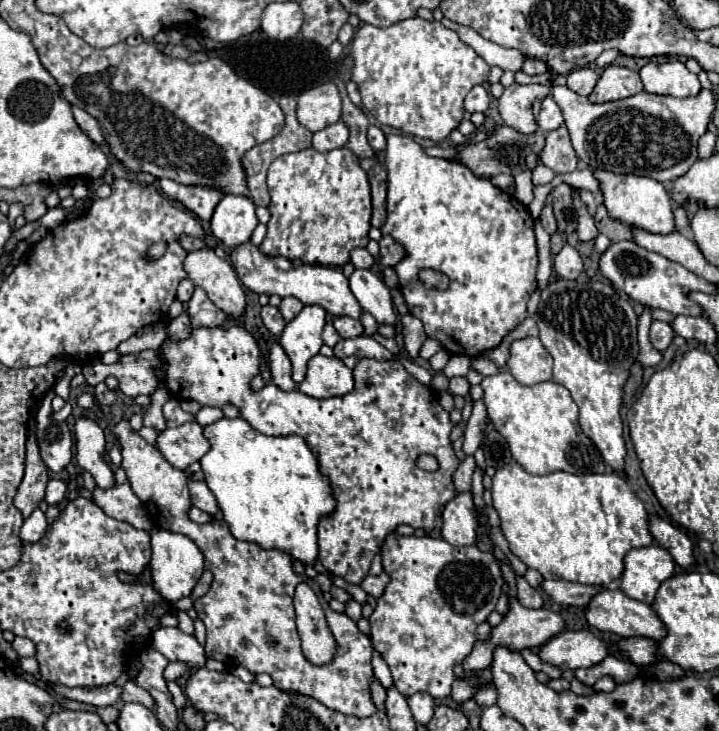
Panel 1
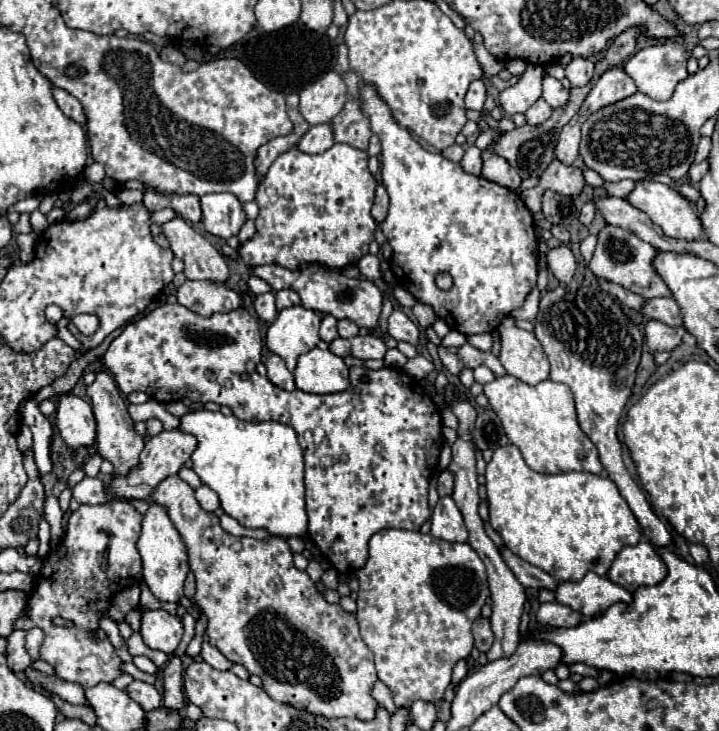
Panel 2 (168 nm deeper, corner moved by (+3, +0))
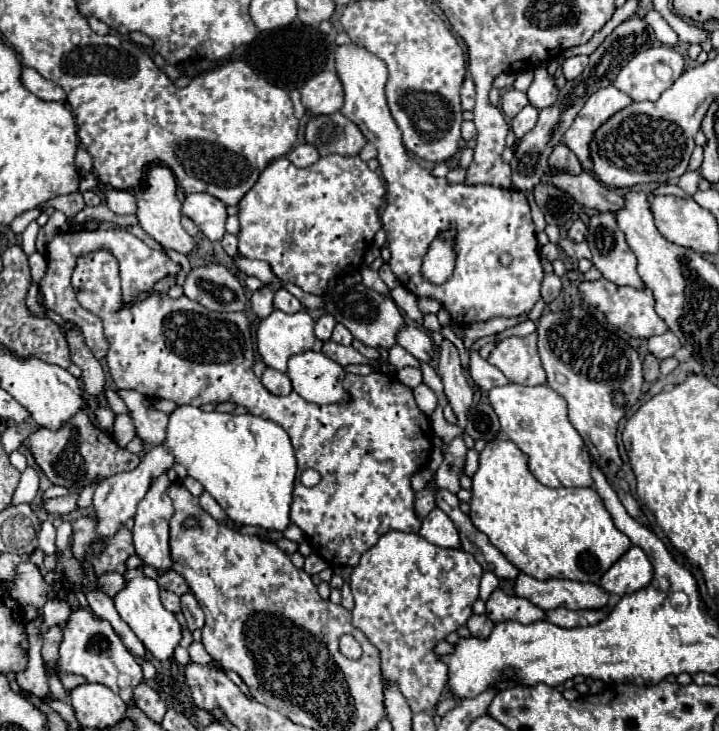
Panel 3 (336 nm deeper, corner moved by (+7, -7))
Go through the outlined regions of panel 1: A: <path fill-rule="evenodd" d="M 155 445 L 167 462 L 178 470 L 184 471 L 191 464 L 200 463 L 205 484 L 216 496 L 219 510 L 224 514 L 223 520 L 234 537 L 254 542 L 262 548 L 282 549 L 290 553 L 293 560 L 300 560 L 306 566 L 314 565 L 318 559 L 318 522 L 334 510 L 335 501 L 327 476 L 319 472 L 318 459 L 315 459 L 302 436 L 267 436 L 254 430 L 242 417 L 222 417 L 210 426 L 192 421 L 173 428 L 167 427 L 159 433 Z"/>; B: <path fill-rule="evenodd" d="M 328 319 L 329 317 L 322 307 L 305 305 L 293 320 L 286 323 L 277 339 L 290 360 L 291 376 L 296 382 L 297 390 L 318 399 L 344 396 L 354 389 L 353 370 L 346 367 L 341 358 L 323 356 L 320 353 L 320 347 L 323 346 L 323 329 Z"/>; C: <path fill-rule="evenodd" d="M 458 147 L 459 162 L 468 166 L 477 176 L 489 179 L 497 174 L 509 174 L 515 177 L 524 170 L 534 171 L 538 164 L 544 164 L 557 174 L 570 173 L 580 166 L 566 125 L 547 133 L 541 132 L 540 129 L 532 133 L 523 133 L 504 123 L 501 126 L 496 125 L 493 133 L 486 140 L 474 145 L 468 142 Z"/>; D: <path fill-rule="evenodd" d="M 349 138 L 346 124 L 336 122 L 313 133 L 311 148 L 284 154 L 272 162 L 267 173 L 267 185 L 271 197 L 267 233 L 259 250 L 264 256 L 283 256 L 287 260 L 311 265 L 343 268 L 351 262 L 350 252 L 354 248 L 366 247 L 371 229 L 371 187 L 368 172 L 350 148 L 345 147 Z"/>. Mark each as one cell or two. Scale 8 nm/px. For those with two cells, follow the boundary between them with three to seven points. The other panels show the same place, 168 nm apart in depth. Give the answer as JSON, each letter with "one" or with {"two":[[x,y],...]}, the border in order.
{"A":{"two":[[203,426],[202,435],[209,443],[209,448],[199,461]]},"B":{"two":[[319,353],[316,353],[307,362],[305,375],[297,385]]},"C":{"two":[[545,133],[544,145],[539,155],[541,163]]},"D":{"two":[[311,147],[321,152],[336,147],[344,147]]}}

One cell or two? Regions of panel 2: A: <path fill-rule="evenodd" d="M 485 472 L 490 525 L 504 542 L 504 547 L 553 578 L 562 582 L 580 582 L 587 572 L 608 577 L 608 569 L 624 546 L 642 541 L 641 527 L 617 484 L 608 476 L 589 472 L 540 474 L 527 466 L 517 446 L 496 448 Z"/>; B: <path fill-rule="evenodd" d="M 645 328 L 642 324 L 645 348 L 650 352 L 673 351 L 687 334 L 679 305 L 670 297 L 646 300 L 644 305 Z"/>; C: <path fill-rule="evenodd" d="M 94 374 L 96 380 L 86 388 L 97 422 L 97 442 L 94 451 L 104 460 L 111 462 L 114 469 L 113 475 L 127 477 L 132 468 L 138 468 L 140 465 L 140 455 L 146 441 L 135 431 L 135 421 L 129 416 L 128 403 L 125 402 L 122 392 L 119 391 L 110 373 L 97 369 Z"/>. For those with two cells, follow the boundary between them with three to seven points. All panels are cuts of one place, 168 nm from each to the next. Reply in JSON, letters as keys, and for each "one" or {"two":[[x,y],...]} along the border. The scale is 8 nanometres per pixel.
{"A":"one","B":{"two":[[645,320],[648,318],[658,319],[671,326],[683,327]]},"C":"one"}

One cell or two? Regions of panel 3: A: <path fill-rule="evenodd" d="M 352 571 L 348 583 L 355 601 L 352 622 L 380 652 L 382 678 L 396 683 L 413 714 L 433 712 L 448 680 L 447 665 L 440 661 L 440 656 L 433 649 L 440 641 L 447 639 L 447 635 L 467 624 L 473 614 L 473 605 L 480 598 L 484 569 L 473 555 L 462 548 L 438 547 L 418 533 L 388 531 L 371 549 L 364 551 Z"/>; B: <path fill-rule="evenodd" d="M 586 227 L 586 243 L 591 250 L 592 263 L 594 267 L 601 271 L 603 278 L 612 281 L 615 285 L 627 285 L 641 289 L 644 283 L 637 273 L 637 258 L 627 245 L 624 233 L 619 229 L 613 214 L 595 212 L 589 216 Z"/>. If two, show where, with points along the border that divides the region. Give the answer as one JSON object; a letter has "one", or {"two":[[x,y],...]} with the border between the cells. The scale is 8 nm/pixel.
{"A":"one","B":"one"}

